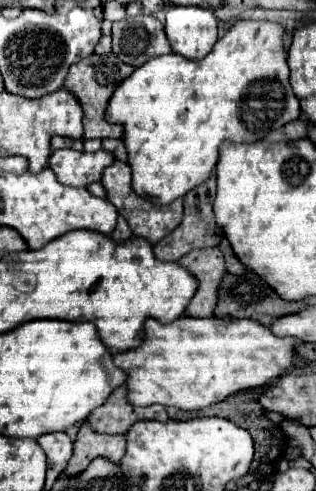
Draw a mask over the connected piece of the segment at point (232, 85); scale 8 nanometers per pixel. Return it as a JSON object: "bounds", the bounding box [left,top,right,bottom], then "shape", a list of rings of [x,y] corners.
{"bounds":[106,20,300,204],"shape":[[[240,20],[216,42],[206,58],[188,60],[170,52],[148,60],[116,88],[106,116],[126,128],[122,140],[126,144],[128,164],[132,168],[132,190],[136,194],[156,204],[170,204],[212,176],[218,148],[224,140],[256,142],[268,132],[300,118],[300,102],[288,82],[282,34],[284,30],[274,22]]]}

